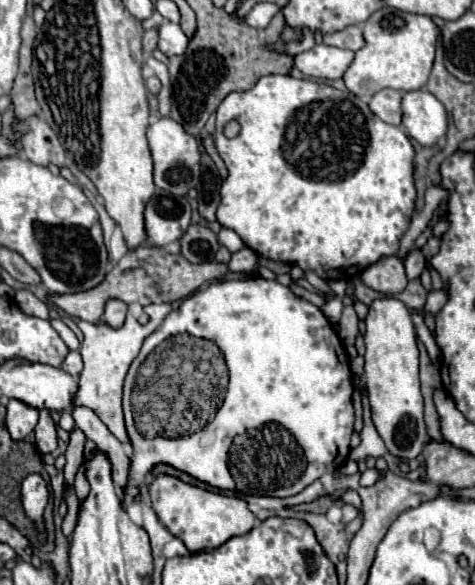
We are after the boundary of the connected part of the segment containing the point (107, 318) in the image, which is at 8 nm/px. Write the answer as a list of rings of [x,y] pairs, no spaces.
[[[116,299],[108,301],[106,311],[104,311],[104,323],[118,329],[118,327],[122,327],[124,319],[126,319],[126,303],[116,301]]]

